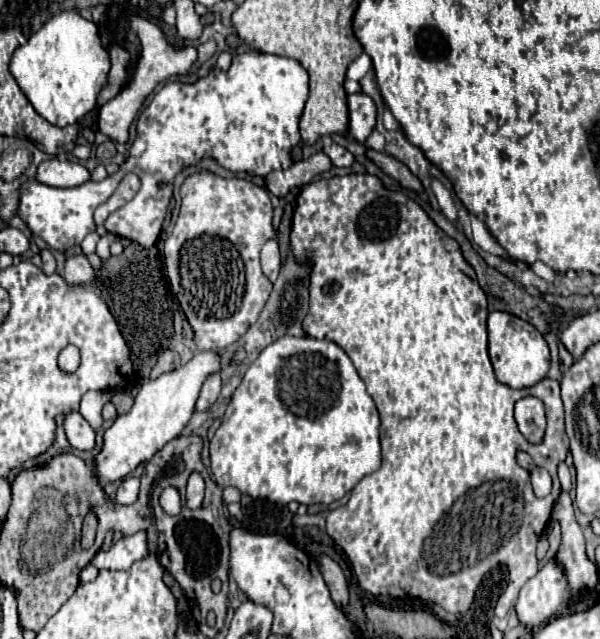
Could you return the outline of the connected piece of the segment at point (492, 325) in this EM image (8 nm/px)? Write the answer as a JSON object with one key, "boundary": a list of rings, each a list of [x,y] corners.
{"boundary":[[[493,312],[487,320],[489,358],[495,370],[495,378],[509,388],[531,388],[539,384],[549,370],[549,346],[545,338],[523,320],[517,320],[505,312]]]}

